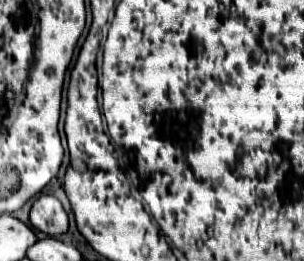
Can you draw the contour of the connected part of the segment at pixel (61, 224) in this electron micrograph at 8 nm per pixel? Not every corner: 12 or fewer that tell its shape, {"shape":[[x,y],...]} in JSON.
{"shape":[[42,194],[30,210],[30,224],[48,236],[68,230],[58,198]]}

